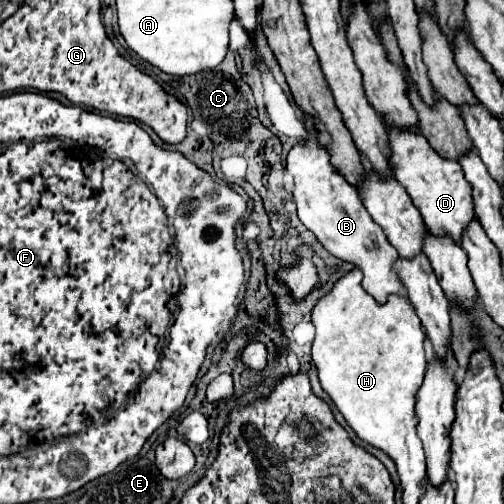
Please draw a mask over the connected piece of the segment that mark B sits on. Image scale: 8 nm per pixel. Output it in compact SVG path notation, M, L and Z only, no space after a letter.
M303 114L303 118L307 138L291 146L285 160L285 170L295 180L293 202L297 206L297 216L315 234L315 238L323 244L327 252L331 252L339 260L351 262L361 268L363 288L367 288L367 292L375 300L379 300L379 304L383 304L389 294L397 294L403 290L403 284L391 268L397 260L397 252L389 244L383 228L379 228L379 224L371 220L355 188L347 184L347 180L337 172L333 164L329 164L329 152L317 142L319 132L315 130L313 118L309 114Z

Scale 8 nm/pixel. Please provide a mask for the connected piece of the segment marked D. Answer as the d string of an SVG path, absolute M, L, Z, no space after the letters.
M387 126L389 136L389 168L395 180L407 190L413 204L419 208L425 226L435 234L449 234L455 242L459 242L463 228L475 216L473 200L471 200L471 186L463 178L461 166L455 160L447 160L445 156L437 154L427 138L419 132Z

